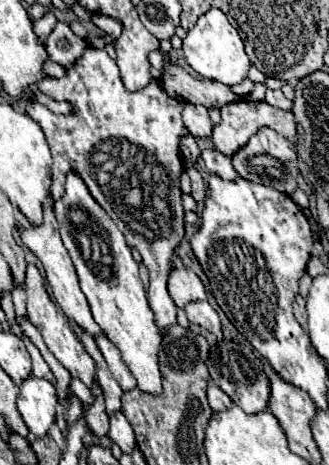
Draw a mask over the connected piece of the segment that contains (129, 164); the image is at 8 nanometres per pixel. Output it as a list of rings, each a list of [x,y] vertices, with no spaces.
[[[88,47],[84,55],[68,69],[66,77],[62,79],[48,79],[42,81],[40,89],[50,93],[56,101],[70,101],[74,105],[72,115],[54,115],[50,109],[38,103],[26,105],[26,113],[42,127],[46,141],[52,151],[52,175],[54,183],[50,187],[50,197],[62,197],[64,179],[68,171],[80,173],[86,181],[92,197],[106,209],[110,219],[118,225],[124,233],[126,243],[142,255],[144,265],[150,271],[150,287],[148,287],[148,301],[156,315],[156,325],[166,331],[170,325],[176,323],[176,305],[168,295],[166,281],[172,271],[172,257],[176,255],[178,243],[184,239],[184,209],[182,209],[182,191],[180,191],[180,175],[184,171],[182,157],[180,157],[180,139],[188,135],[188,129],[182,123],[182,109],[184,101],[170,97],[158,79],[152,79],[142,91],[128,93],[122,85],[116,61],[104,51]]]

